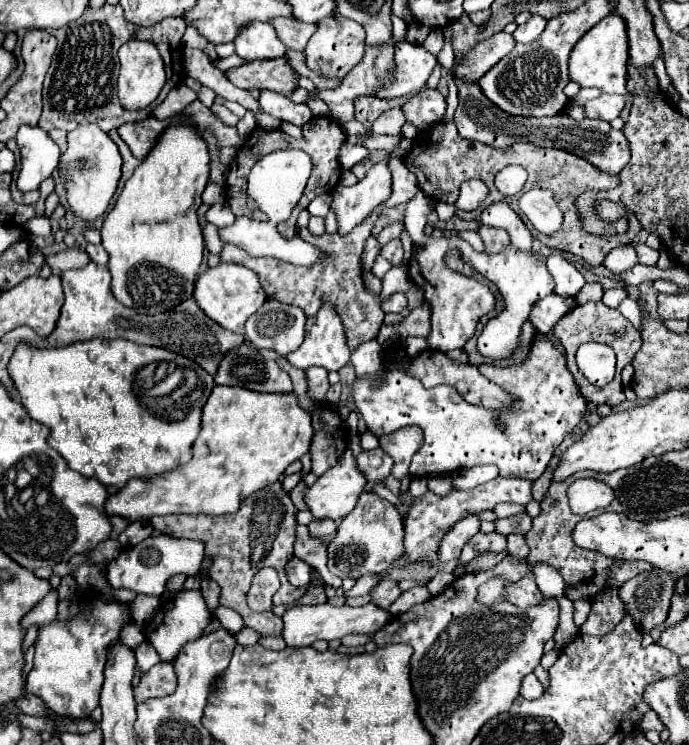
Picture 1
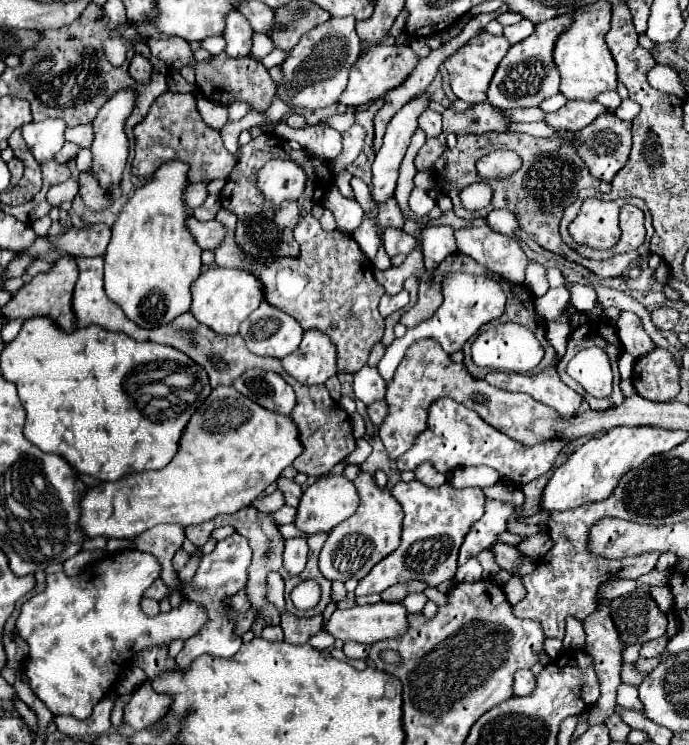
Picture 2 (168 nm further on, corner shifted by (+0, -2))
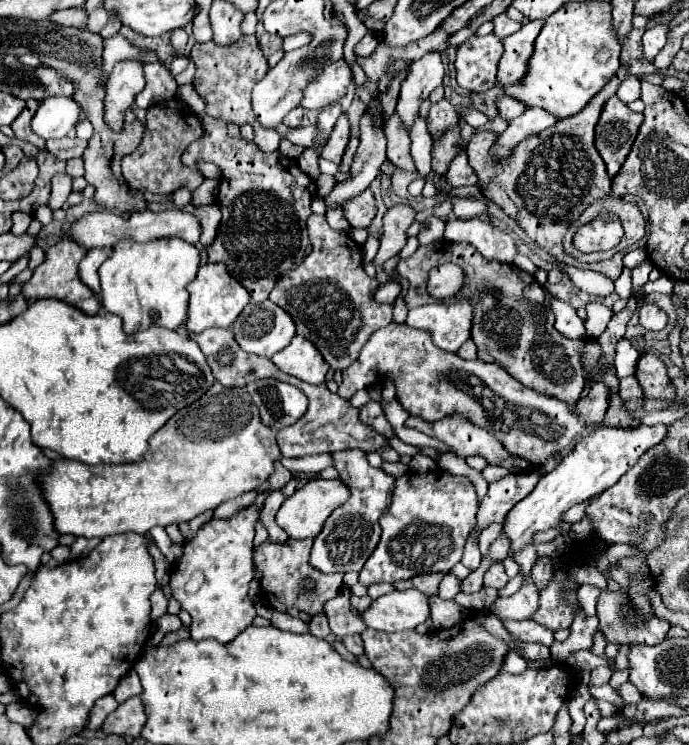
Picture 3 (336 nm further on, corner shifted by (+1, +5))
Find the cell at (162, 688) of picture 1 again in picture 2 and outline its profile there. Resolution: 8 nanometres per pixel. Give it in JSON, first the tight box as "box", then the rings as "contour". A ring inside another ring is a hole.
{"box":[123,681,171,729],"contour":[[[147,681],[131,695],[129,703],[125,705],[123,719],[135,729],[147,729],[149,723],[163,719],[171,711],[171,703],[171,695],[157,693],[151,681]]]}

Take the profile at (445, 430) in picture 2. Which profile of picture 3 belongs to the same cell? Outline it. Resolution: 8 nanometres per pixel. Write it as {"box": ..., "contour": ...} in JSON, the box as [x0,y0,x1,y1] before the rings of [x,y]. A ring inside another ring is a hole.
{"box":[405,414,508,464],"contour":[[[460,414],[442,418],[438,422],[427,422],[410,416],[405,425],[446,442],[462,458],[478,454],[484,456],[488,464],[500,464],[500,460],[508,458],[506,450],[502,450],[502,446],[494,442],[492,434],[486,434],[486,430],[474,426],[472,422],[466,422],[466,418],[462,418]]]}

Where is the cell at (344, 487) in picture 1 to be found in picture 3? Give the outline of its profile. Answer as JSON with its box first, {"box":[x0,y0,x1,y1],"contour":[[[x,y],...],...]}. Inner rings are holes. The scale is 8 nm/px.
{"box":[276,480,350,540],"contour":[[[308,480],[300,490],[296,490],[290,498],[284,500],[276,514],[276,524],[288,534],[292,540],[304,540],[304,538],[314,538],[326,518],[332,514],[334,508],[338,508],[346,498],[350,496],[350,490],[338,482],[338,480]]]}

